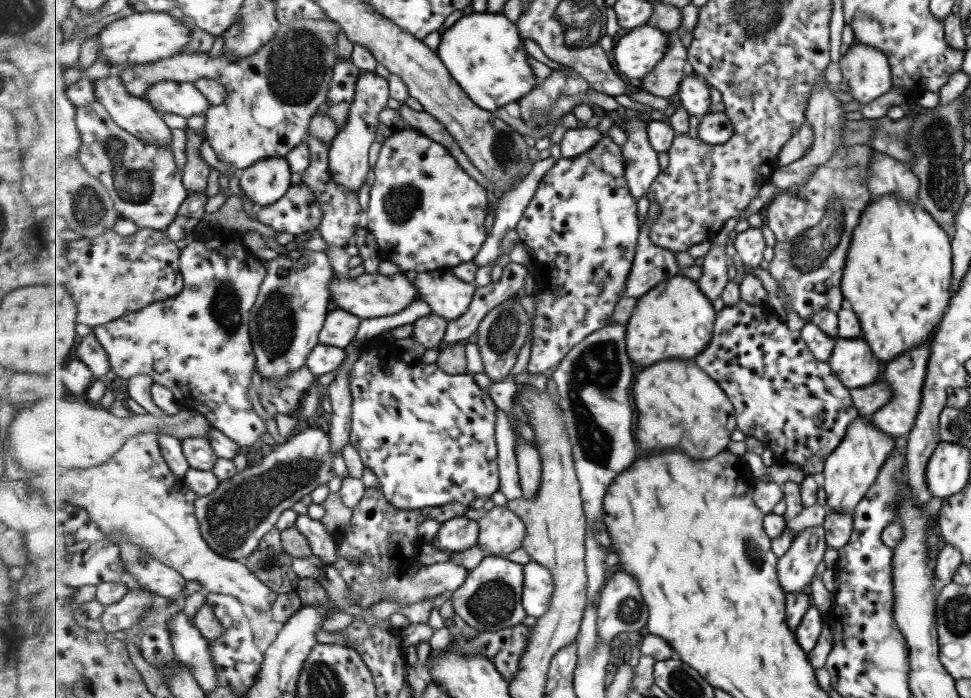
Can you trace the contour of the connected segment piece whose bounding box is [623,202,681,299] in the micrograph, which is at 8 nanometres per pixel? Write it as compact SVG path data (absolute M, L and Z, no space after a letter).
M657 202L650 204L644 218L646 223L640 228L636 260L630 279L626 283L623 298L633 297L640 299L658 284L681 274L681 266L676 257L676 251L656 245L651 240L650 225L655 220L655 215L659 212L661 212L661 206Z

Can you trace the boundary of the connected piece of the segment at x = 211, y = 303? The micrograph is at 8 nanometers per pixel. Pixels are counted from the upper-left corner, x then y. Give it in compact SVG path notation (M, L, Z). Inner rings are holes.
M221 229L212 237L203 238L201 244L192 243L181 249L180 267L185 286L179 295L150 304L137 312L129 313L92 330L104 346L112 364L113 374L128 379L137 374L148 374L155 383L169 387L183 409L205 416L211 427L220 429L241 448L250 447L267 433L266 416L260 410L249 387L256 368L256 353L253 352L250 322L268 268L247 254L243 244L235 242Z

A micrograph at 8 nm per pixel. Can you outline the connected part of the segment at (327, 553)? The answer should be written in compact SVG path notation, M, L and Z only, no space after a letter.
M300 515L296 527L310 543L315 556L325 565L331 565L339 560L340 544L335 536L327 531L327 527L320 523L311 523L306 515Z

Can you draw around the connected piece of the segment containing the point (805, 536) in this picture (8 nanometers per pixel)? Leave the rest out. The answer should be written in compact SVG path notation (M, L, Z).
M822 525L806 529L794 538L791 550L779 558L778 576L787 594L802 591L813 582L815 566L826 549Z

